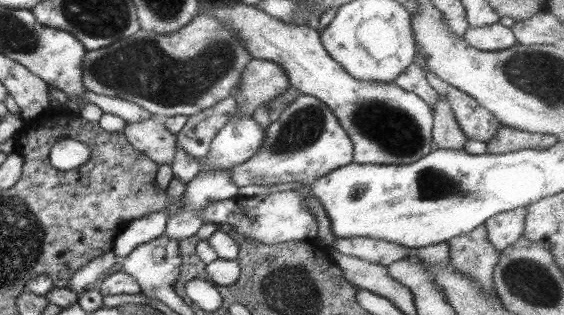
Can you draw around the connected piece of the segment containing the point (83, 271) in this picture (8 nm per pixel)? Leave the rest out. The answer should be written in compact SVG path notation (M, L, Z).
M112 250L101 253L101 255L87 262L86 265L81 266L79 270L73 272L69 278L68 289L78 296L85 290L84 286L87 284L94 283L99 277L103 280L107 274L107 269L111 265L115 265L115 262L119 263L120 258Z

